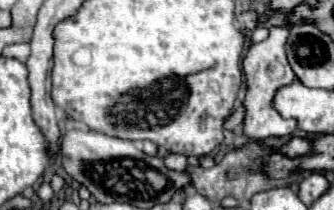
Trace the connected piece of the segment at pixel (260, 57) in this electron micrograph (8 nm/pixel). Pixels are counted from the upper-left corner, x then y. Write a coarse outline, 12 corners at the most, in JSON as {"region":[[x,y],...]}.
{"region":[[288,26],[250,46],[242,60],[252,140],[296,130],[272,108],[276,90],[294,80],[286,60]]}

